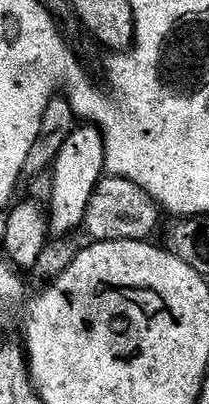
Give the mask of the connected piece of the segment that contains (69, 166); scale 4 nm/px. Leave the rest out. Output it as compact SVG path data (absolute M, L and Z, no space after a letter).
M76 125L52 163L50 174L54 181L54 197L50 197L46 204L48 225L53 236L68 237L73 234L75 227L83 228L86 205L90 205L94 189L106 175L104 134L100 132L99 127Z

